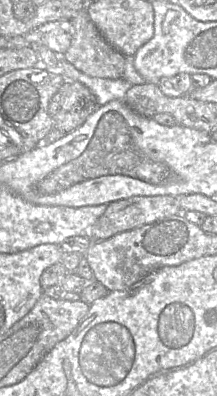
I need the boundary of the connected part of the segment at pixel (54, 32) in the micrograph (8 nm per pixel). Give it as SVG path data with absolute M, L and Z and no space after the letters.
M58 20L40 25L23 37L31 46L46 46L60 56L71 45L74 28L71 20Z

